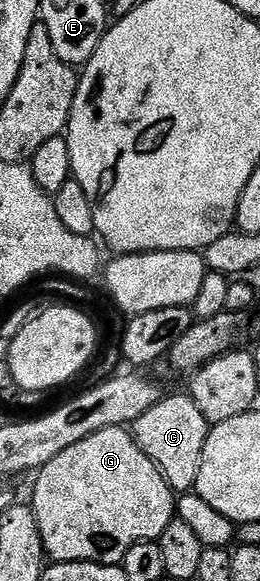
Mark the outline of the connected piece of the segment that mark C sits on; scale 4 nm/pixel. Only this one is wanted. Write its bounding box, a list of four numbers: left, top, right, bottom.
[131,393,211,493]

